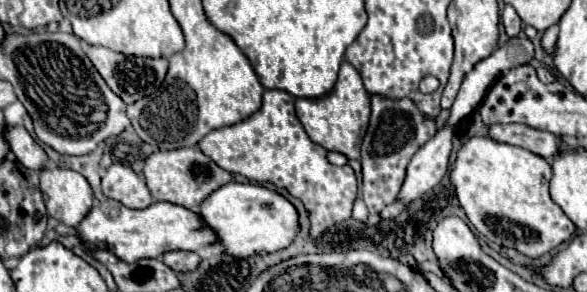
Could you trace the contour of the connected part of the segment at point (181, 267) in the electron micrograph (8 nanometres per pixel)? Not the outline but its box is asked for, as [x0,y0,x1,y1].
[163,250,201,272]

